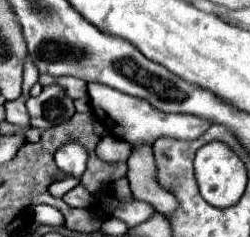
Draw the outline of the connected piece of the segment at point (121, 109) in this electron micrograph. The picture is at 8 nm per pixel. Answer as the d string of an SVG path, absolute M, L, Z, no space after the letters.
M88 83L88 97L90 97L90 105L92 105L94 115L116 137L126 139L132 145L138 145L138 143L152 145L162 135L192 141L192 139L198 139L212 125L212 121L200 119L200 117L188 115L188 113L180 113L180 115L178 113L160 113L154 105L148 105L148 101L142 101L140 97L128 97L126 93L120 93L116 89L100 85L100 83Z

